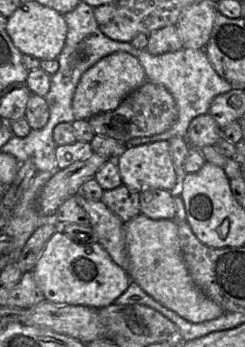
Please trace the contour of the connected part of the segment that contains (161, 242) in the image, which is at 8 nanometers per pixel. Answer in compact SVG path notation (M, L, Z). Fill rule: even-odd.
M141 213L125 223L124 235L129 257L128 274L153 299L192 323L210 321L225 313L192 280L182 256L175 220L153 220Z

